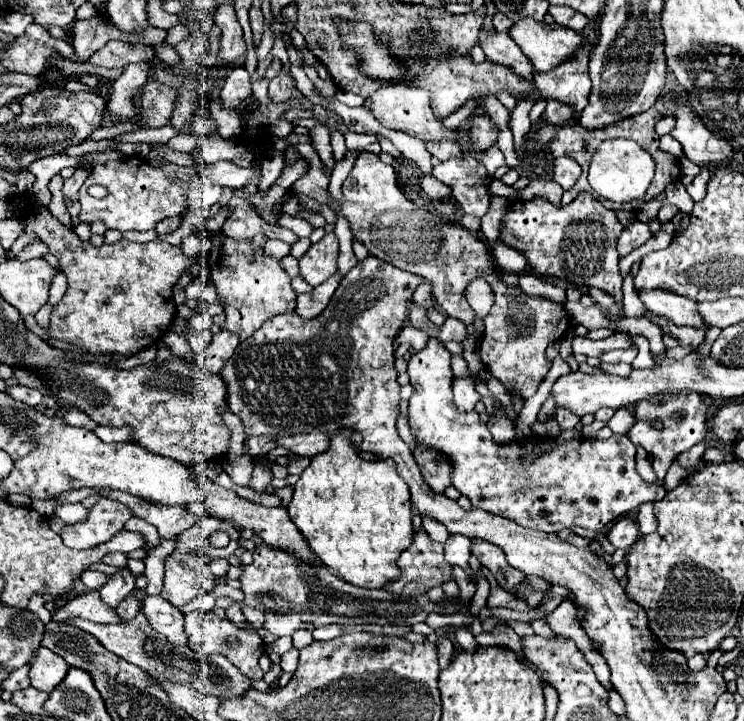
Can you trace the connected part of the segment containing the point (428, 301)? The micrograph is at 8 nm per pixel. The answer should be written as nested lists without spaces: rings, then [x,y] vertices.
[[[424,280],[424,282],[414,290],[412,300],[414,300],[420,308],[424,308],[424,310],[432,308],[432,306],[434,306],[434,300],[432,300],[432,284],[430,284],[428,280]]]

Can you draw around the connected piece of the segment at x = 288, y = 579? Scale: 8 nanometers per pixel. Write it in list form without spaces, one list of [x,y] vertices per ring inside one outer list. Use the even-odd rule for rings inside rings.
[[[258,544],[254,550],[254,562],[244,568],[240,580],[240,590],[244,592],[244,602],[256,606],[256,602],[262,604],[266,622],[264,628],[276,636],[292,636],[296,630],[304,628],[304,606],[296,600],[322,600],[324,604],[324,624],[402,624],[412,626],[418,622],[424,622],[428,614],[452,614],[462,612],[462,608],[470,608],[472,600],[446,598],[440,602],[432,602],[426,594],[418,596],[398,596],[388,590],[362,590],[354,588],[352,584],[346,584],[342,578],[334,576],[328,568],[312,566],[310,562],[268,546]],[[276,604],[276,608],[272,608]]]

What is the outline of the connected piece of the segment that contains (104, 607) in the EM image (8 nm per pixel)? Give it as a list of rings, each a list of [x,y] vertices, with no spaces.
[[[90,590],[86,594],[74,596],[64,606],[58,606],[52,612],[52,620],[56,620],[56,622],[64,622],[70,618],[84,618],[84,620],[90,620],[96,624],[122,622],[122,618],[116,614],[116,610],[110,608],[108,604],[104,604],[98,590]]]

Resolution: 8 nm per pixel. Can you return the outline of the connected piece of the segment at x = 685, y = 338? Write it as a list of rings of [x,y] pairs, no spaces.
[[[644,310],[642,314],[644,318],[648,318],[650,322],[654,322],[662,332],[670,334],[672,338],[678,340],[678,346],[692,346],[692,348],[698,348],[704,344],[704,338],[706,338],[706,328],[690,328],[690,326],[676,326],[672,324],[670,320],[664,320],[660,316],[656,316],[654,312],[650,310]]]

